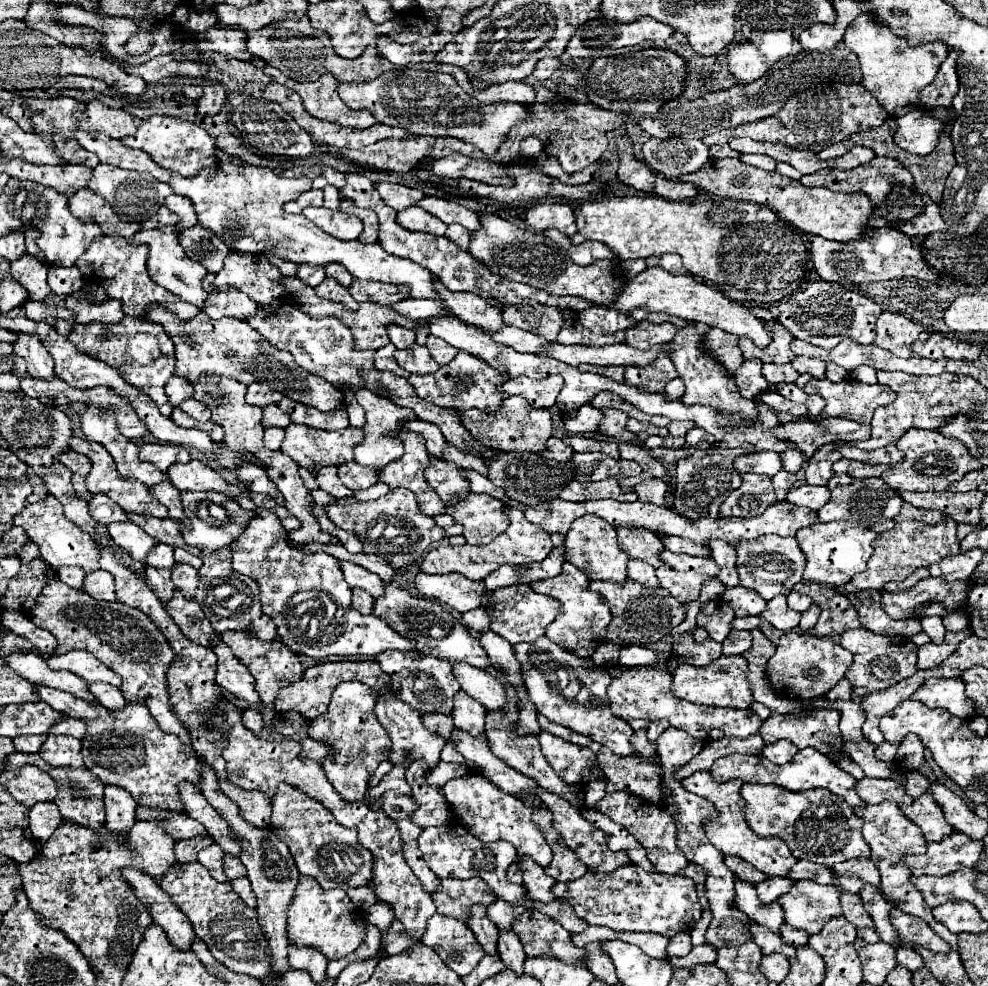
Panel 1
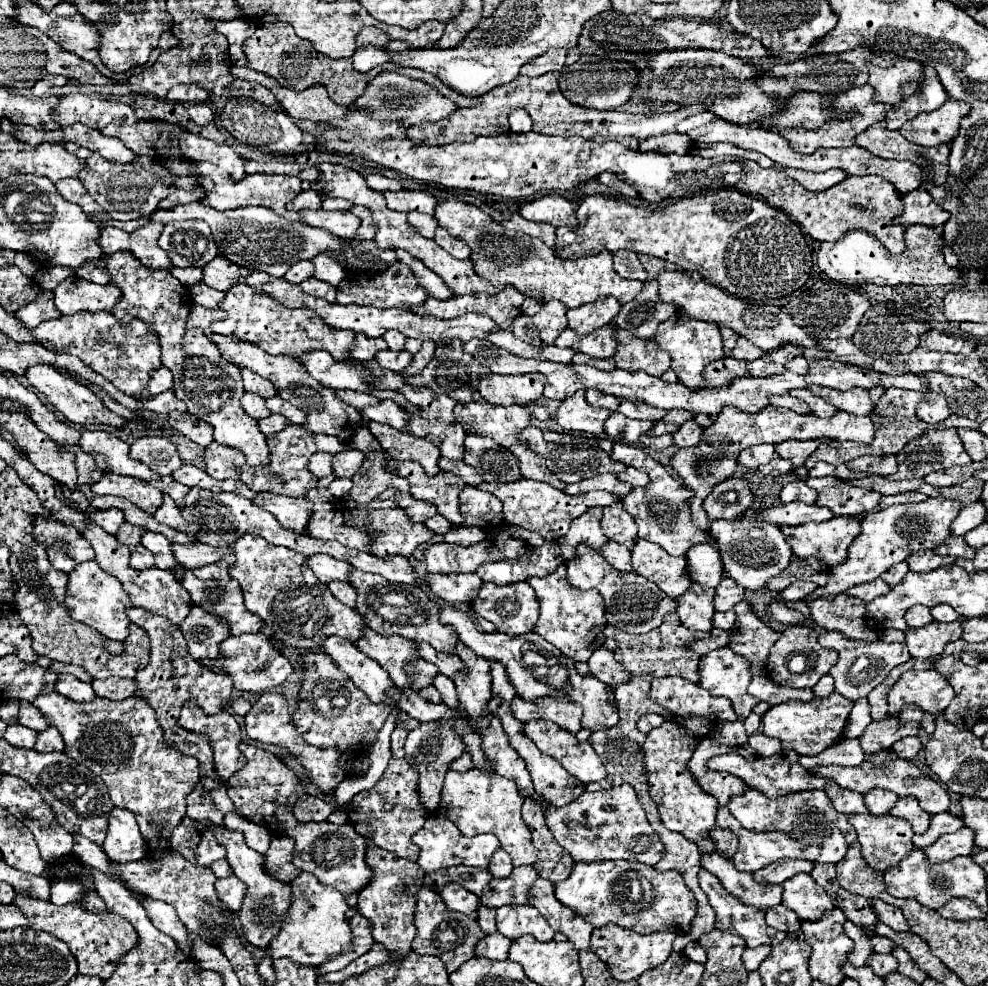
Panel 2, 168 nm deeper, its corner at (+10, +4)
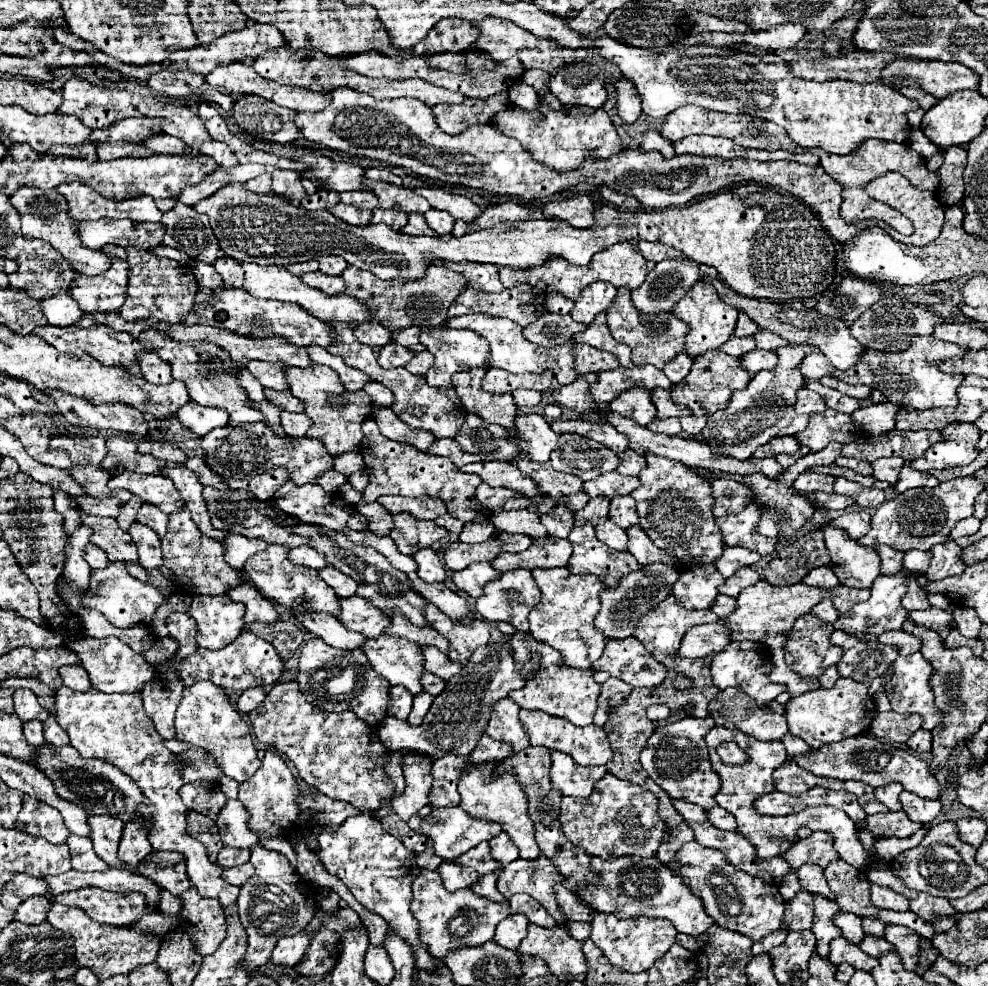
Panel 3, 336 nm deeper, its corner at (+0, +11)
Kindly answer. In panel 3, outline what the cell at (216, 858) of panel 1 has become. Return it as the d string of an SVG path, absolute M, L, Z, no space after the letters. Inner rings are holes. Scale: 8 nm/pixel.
M227 800L225 808L219 812L217 826L221 828L221 840L231 848L251 848L259 844L259 838L247 826L249 814L239 800Z

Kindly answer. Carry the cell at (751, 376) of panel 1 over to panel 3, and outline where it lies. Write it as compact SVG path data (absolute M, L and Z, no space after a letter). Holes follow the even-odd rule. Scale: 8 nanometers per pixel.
M719 350L705 352L705 356L697 356L697 360L693 360L693 366L691 366L691 372L687 374L687 378L673 386L671 400L675 404L683 404L683 406L690 408L696 417L706 416L710 409L721 410L728 406L733 392L747 388L751 378L753 376L741 368L739 358L727 356Z

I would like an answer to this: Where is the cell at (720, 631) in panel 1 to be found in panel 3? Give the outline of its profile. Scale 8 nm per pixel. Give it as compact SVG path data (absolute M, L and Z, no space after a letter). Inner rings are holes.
M715 564L705 566L693 566L687 568L677 584L673 586L673 596L689 610L701 610L711 608L715 602L715 596L719 594L719 586L725 582L725 578L717 572Z

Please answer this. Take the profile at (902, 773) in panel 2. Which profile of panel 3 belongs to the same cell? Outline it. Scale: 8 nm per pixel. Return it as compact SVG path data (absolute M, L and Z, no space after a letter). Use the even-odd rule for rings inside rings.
M859 734L859 736L853 736L853 738L845 738L837 744L825 744L821 748L811 750L809 754L793 756L793 760L801 768L807 768L809 772L813 772L815 776L821 776L821 778L859 780L859 782L865 782L873 788L883 786L883 784L891 784L891 782L899 782L899 784L903 784L905 790L909 790L917 796L923 796L923 798L931 798L931 800L937 800L939 794L941 794L939 782L929 772L927 762L923 762L921 758L913 756L907 750L901 750L895 744L877 740L869 734Z

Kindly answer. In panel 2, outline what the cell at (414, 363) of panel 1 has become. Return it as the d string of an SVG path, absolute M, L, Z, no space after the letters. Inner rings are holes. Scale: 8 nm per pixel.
M379 351L377 355L375 355L375 359L377 359L377 363L381 365L381 367L385 367L385 369L391 369L391 371L397 371L397 373L403 373L409 365L411 365L411 359L413 359L413 355L409 353L409 351Z

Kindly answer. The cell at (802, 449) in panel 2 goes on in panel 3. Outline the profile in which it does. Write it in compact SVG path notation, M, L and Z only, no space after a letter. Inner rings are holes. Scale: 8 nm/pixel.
M825 410L823 414L809 416L809 424L803 432L795 434L795 438L809 446L811 452L823 450L829 442L849 444L861 436L861 430L853 424L851 414L841 414L835 410Z

